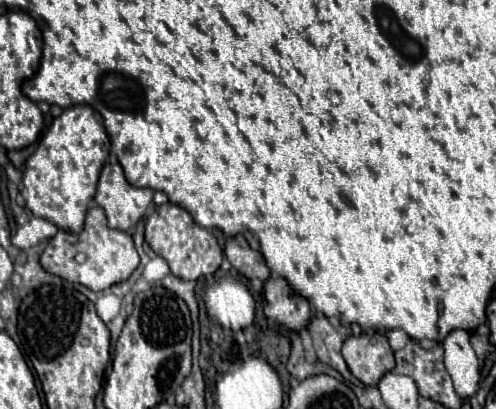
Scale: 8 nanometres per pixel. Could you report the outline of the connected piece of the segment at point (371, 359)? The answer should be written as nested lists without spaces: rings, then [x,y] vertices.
[[[364,332],[360,336],[346,338],[342,356],[350,372],[366,386],[374,386],[386,372],[394,368],[394,352],[386,334]]]

